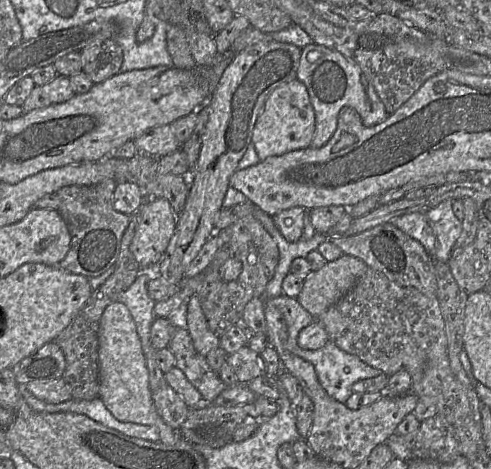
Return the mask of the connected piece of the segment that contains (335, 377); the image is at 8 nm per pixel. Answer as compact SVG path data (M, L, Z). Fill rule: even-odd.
M293 339L293 349L287 348L293 354L312 364L317 378L327 392L335 400L345 403L354 393L352 385L359 380L372 378L382 371L374 368L359 357L340 349L331 340L315 350L302 349L297 340Z

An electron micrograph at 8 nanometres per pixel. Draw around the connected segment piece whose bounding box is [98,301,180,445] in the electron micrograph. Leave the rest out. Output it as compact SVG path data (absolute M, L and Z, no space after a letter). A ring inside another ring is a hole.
M119 301L110 303L104 310L99 323L99 399L103 401L111 414L121 422L133 422L156 426L159 429L159 441L164 444L174 444L180 438L177 430L167 425L155 409L152 400L152 391L149 386L149 373L142 351L141 341L138 336L135 322L127 306Z

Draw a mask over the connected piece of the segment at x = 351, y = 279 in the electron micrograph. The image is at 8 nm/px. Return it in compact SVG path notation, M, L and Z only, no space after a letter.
M343 254L336 260L328 261L319 270L310 272L304 279L303 287L296 299L315 319L318 319L330 306L353 288L367 269L368 266L361 259Z

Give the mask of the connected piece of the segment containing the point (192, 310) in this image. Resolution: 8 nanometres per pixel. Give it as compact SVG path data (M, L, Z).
M193 295L187 303L187 331L198 353L206 356L220 346L220 338L208 327L198 295Z

